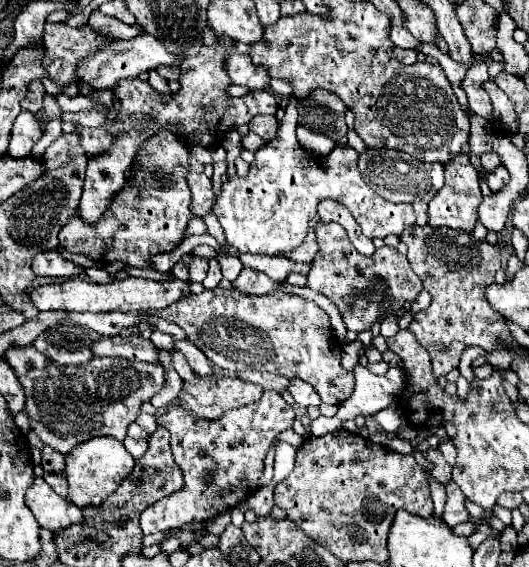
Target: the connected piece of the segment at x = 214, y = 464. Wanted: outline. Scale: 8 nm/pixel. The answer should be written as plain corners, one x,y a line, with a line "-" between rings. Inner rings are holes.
264,392
262,400
246,406
246,408
238,408
238,410
230,410
226,412
226,416
222,416
220,420
202,420
196,418
192,414
188,414
186,410
174,406
170,408
166,414
158,416
158,424
164,426
170,432
170,446
172,446
172,454
174,460
178,462
178,466
184,472
184,486
174,492
168,498
162,498
160,502
152,504
150,508
146,508
140,516
140,528
144,535
164,532
171,528
179,528
182,524
188,522
208,522
212,518
216,518
220,512
230,510
232,506
238,506
242,500
248,498
248,494
252,494
258,486
258,478
264,470
264,456
268,454
274,438
286,430
292,428
294,422
294,410
290,404
284,402
284,398
278,392
-
208,474
212,474
212,484
208,486
208,482
204,480

